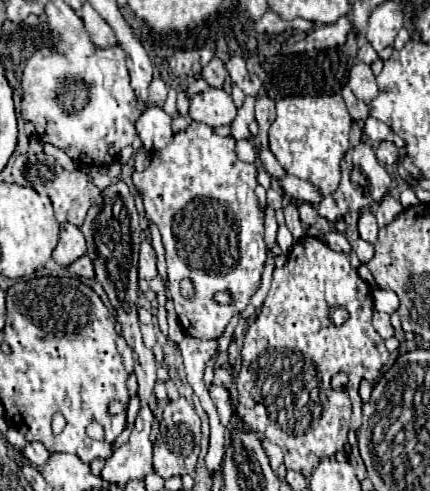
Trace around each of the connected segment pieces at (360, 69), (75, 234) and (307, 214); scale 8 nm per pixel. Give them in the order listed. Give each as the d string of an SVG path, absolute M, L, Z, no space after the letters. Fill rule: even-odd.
M358 62L358 64L350 70L348 86L350 86L352 92L354 92L360 100L364 100L366 104L378 96L376 78L374 78L370 66L364 64L364 62Z
M66 222L60 224L60 240L52 252L52 258L58 264L68 266L84 254L86 254L86 240L84 240L80 228L74 224L66 224Z
M304 203L298 207L301 221L306 226L312 226L320 220L317 210L311 204Z

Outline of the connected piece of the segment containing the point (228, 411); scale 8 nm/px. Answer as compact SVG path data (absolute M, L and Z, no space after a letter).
M208 386L208 392L218 408L218 414L220 414L220 422L224 426L228 426L230 418L232 418L232 402L230 402L230 392L222 386Z

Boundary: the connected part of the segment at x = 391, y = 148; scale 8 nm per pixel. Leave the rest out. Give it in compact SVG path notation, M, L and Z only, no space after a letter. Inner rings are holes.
M382 140L382 142L376 144L374 152L376 152L376 158L378 158L378 162L380 162L382 166L392 166L392 164L398 164L398 166L400 166L400 162L402 162L402 160L400 160L400 150L396 148L394 142Z

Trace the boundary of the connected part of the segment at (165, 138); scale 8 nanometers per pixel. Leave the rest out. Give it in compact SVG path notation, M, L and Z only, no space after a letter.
M148 106L148 108L144 110L144 114L142 114L142 116L138 118L138 122L136 122L136 130L138 130L138 134L140 134L146 150L150 150L150 152L162 150L162 148L172 140L174 132L172 132L170 122L172 122L172 118L170 118L162 108L158 108L158 106Z

